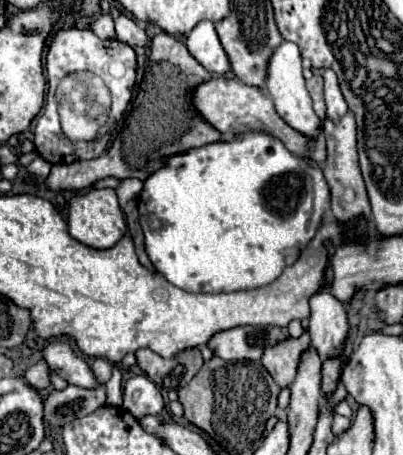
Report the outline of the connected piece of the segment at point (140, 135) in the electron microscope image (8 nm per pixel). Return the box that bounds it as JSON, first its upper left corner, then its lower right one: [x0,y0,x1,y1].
[46,32,220,192]

